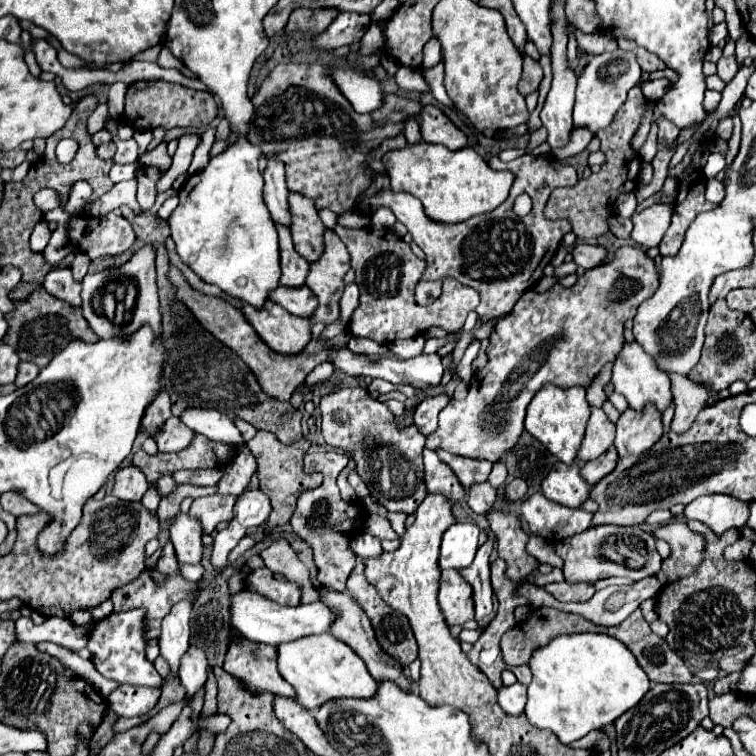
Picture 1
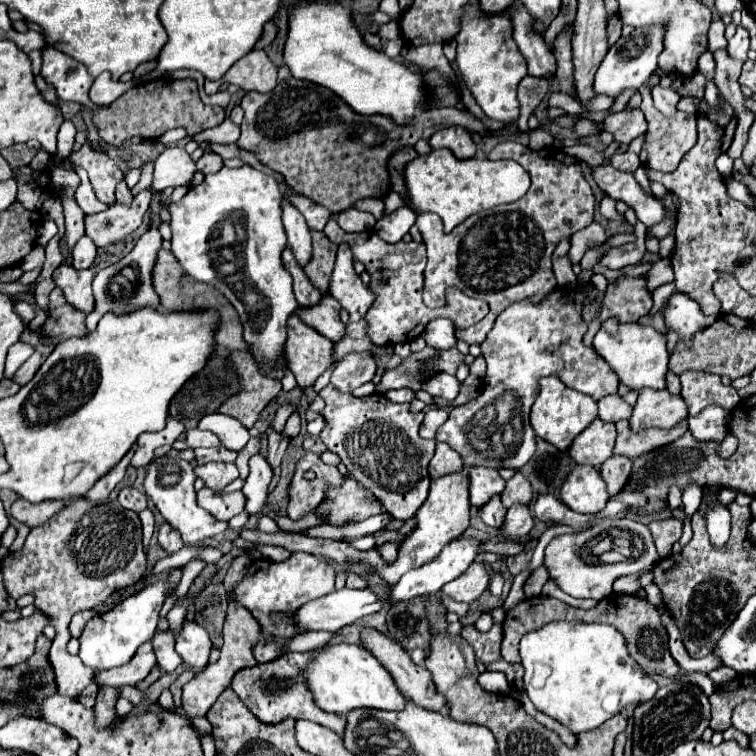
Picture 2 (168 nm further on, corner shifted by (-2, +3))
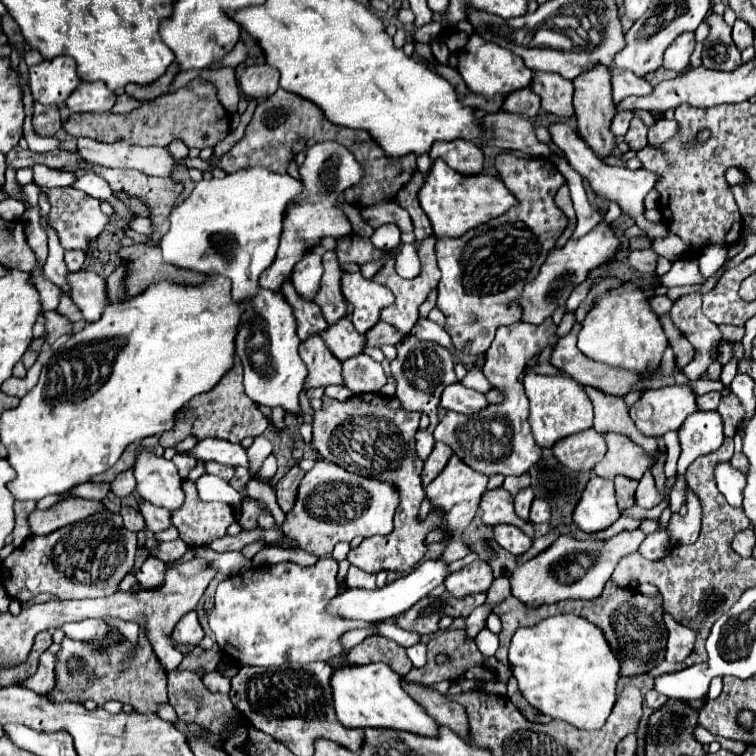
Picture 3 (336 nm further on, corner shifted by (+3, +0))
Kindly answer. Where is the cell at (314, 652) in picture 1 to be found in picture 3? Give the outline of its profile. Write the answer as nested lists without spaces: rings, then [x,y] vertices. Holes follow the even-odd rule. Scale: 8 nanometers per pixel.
[[[369,663],[361,667],[347,667],[337,669],[331,677],[333,687],[333,703],[337,719],[351,729],[395,729],[395,731],[409,731],[413,735],[423,737],[437,737],[439,725],[415,703],[409,693],[405,693],[401,685],[401,677],[387,665],[387,663]]]

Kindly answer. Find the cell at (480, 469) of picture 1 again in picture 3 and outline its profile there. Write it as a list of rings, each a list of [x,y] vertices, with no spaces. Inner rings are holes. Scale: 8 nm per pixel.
[[[503,487],[495,489],[495,491],[487,491],[481,499],[481,517],[487,525],[495,527],[495,525],[515,525],[519,527],[523,533],[527,533],[531,539],[535,539],[533,535],[533,525],[529,521],[523,521],[517,517],[517,513],[513,511],[513,495],[509,491],[505,491]]]

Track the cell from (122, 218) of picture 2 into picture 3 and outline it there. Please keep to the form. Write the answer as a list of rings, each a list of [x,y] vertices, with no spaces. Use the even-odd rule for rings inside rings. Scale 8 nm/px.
[[[43,187],[41,191],[47,195],[49,205],[51,205],[47,223],[49,223],[49,227],[55,229],[63,249],[87,249],[87,245],[109,223],[109,217],[105,213],[101,213],[101,209],[99,209],[99,199],[93,199],[83,191],[77,191],[73,187],[55,187],[55,189]]]

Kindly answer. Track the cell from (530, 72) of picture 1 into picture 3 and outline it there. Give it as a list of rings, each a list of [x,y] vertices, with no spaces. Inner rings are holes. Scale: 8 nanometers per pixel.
[[[525,89],[525,91],[515,91],[511,93],[505,101],[503,101],[503,109],[501,111],[507,111],[507,113],[517,113],[521,117],[535,117],[541,109],[541,103],[539,103],[539,97],[531,91],[531,89]]]

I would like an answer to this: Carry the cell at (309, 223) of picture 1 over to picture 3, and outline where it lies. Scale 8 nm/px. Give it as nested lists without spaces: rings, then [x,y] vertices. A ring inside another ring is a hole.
[[[327,251],[323,255],[323,279],[321,279],[321,289],[315,297],[315,303],[321,307],[323,317],[329,325],[337,323],[347,315],[347,301],[341,293],[341,269],[337,255],[333,251]]]

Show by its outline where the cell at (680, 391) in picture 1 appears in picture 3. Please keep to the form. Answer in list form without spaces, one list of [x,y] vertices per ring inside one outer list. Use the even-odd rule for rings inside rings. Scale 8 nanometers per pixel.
[[[605,433],[605,441],[607,441],[607,453],[593,469],[597,477],[613,479],[617,475],[623,475],[639,481],[643,473],[651,467],[651,459],[629,437],[619,433]]]

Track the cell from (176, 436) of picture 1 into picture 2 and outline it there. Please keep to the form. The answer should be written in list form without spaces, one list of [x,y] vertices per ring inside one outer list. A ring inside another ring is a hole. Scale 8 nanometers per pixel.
[[[194,428],[194,432],[186,432],[186,438],[176,440],[172,446],[176,450],[184,450],[184,448],[216,448],[216,446],[220,446],[220,440],[212,432],[200,432],[198,428]]]

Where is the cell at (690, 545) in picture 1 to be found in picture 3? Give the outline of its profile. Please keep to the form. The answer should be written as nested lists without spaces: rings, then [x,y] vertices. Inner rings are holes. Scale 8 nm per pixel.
[[[655,531],[655,533],[647,535],[639,547],[639,553],[651,561],[663,559],[669,551],[671,551],[671,541],[669,541],[667,531]]]

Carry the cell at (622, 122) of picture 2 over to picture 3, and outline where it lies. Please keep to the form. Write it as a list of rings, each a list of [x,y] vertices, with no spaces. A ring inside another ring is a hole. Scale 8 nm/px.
[[[633,117],[631,121],[631,127],[625,135],[625,141],[631,145],[631,149],[639,151],[641,147],[647,145],[647,125],[639,119],[639,117]]]

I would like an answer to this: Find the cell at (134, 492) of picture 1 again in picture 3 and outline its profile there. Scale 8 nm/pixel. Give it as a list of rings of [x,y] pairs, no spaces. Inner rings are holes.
[[[123,507],[123,509],[121,509],[121,517],[123,517],[123,527],[127,527],[127,531],[139,533],[139,531],[145,527],[145,521],[143,521],[139,509]]]

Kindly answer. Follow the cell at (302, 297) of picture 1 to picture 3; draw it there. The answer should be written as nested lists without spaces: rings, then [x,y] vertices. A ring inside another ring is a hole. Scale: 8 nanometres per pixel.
[[[347,317],[341,319],[337,325],[331,325],[327,331],[323,331],[321,339],[339,361],[361,355],[365,349],[365,335],[357,333],[351,319]]]

